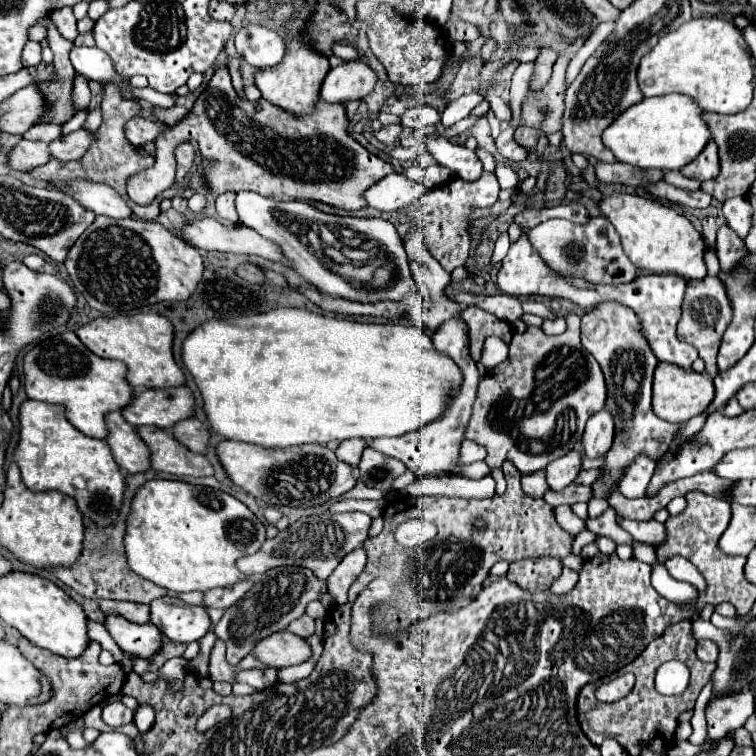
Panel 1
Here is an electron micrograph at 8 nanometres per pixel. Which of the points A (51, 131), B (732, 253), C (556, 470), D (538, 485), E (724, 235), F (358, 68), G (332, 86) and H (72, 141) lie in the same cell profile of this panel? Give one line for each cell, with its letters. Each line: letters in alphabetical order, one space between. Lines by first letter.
A
B E
C
D
F G
H

